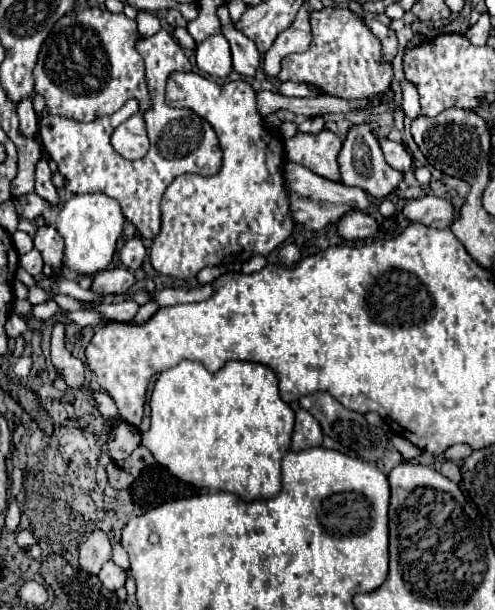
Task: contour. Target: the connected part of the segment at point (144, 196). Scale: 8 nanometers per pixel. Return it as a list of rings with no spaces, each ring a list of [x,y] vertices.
[[[161,29],[151,37],[139,39],[137,51],[145,61],[145,77],[151,79],[149,87],[153,87],[153,109],[143,115],[151,147],[143,159],[127,161],[111,145],[113,131],[123,121],[139,113],[137,101],[127,101],[113,115],[99,117],[91,123],[79,123],[57,115],[43,115],[39,121],[39,135],[45,151],[59,165],[59,173],[65,177],[67,193],[107,193],[119,201],[125,219],[139,231],[139,235],[143,239],[153,239],[159,233],[159,203],[167,185],[183,173],[197,173],[205,177],[215,175],[221,167],[221,149],[213,127],[205,119],[201,119],[191,109],[177,109],[165,103],[165,85],[169,75],[175,71],[193,71],[193,65],[185,57],[181,45]]]

